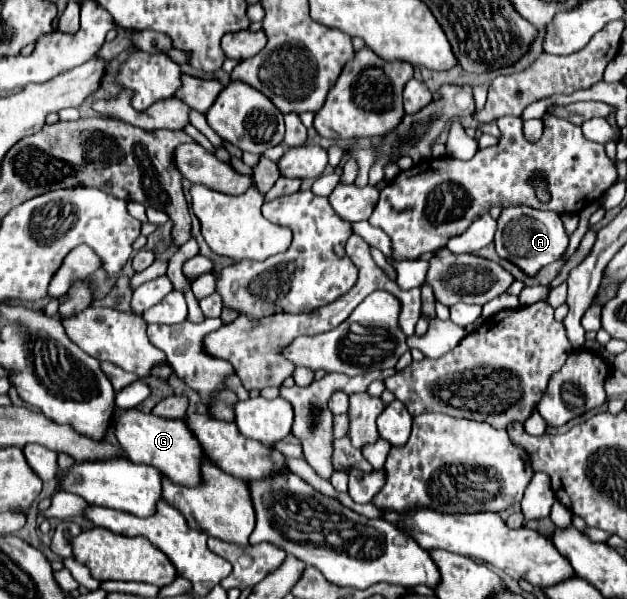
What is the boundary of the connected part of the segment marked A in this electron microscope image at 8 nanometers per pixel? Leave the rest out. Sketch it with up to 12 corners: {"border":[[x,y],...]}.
{"border":[[505,207],[495,251],[527,277],[561,259],[555,211]]}

